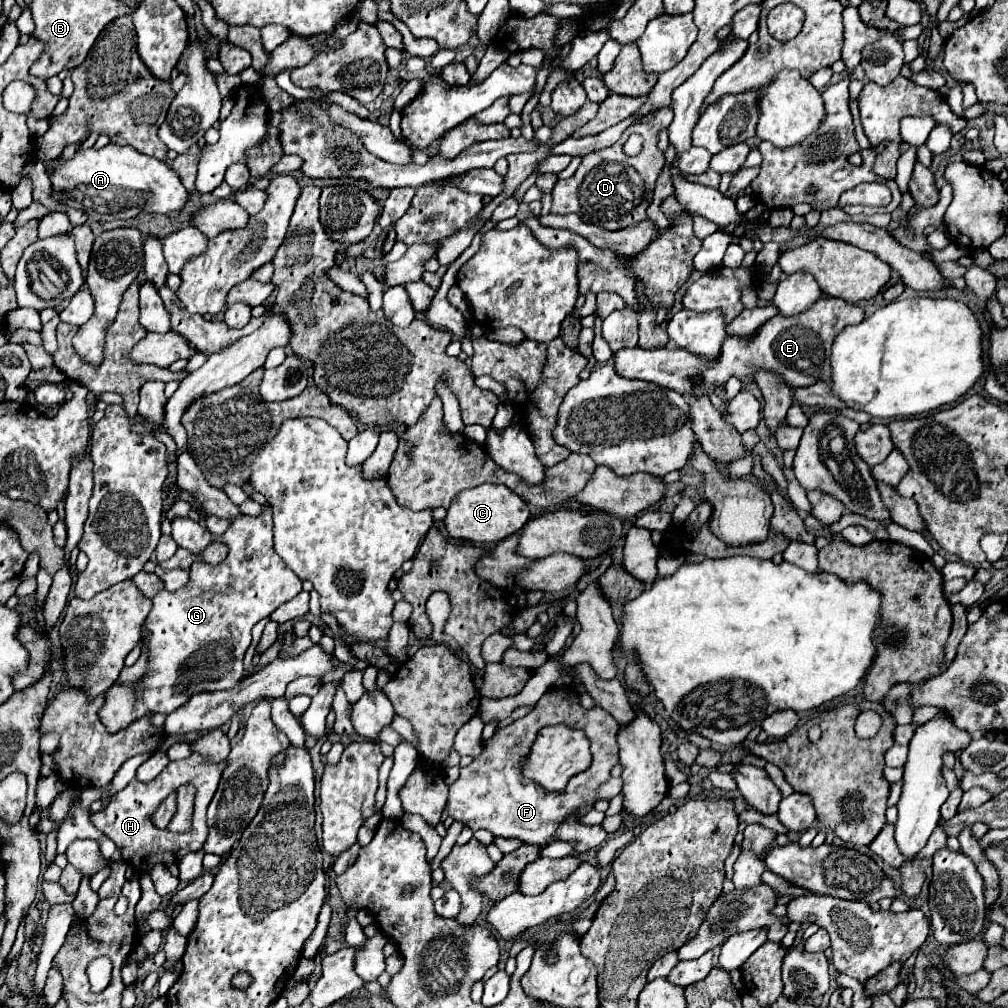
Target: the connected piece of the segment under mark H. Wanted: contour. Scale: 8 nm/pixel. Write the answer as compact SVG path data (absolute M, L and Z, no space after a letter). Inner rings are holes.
M191 754L185 760L177 760L177 762L169 762L169 766L151 782L139 782L139 780L131 780L121 792L117 792L109 806L97 814L93 814L93 824L105 834L109 836L123 852L123 858L129 866L133 866L135 870L141 872L141 902L135 908L135 916L137 916L137 926L141 934L147 934L151 928L147 926L145 918L159 908L161 904L161 896L155 892L153 882L149 878L149 872L155 864L171 864L171 862L179 862L185 854L199 850L205 840L207 840L207 822L205 822L205 814L207 814L207 806L213 798L213 792L217 790L221 772L225 768L225 762L221 764L209 764L209 760ZM183 784L193 784L197 788L197 796L195 796L195 822L191 822L191 828L187 832L171 832L171 830L159 830L153 826L151 822L151 814L159 808L159 804L169 796L169 792L177 790Z

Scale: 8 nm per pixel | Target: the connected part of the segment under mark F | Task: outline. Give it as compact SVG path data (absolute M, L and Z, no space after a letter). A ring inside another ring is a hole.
M551 688L549 692L543 694L543 698L539 700L533 712L513 722L511 726L499 730L489 742L485 742L483 752L469 766L461 768L459 780L455 780L449 786L447 816L467 824L471 830L485 828L501 838L519 838L527 844L543 846L555 834L557 826L563 820L567 818L579 820L585 812L593 808L597 788L601 782L605 782L611 776L609 772L619 760L617 730L619 730L617 722L601 706L595 706L593 710L585 710L577 702L577 696L573 690L571 690L571 696L563 696L561 690ZM559 722L567 724L569 728L579 728L587 734L591 742L591 752L593 752L593 764L589 766L589 770L573 776L565 792L559 792L559 794L541 792L537 784L527 780L521 782L521 760L525 760L525 754L531 748L531 736L537 736L537 732L543 726L559 724ZM511 766L513 766L513 780L509 780ZM575 808L579 808L577 814L575 814Z

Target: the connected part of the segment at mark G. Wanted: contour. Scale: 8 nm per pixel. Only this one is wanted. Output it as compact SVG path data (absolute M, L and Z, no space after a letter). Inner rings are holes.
M263 504L259 516L237 516L221 536L213 536L193 518L173 518L171 528L173 540L189 552L201 552L209 542L219 540L227 542L229 554L217 566L193 566L187 586L153 596L153 608L141 626L141 642L147 648L145 674L135 688L113 684L99 710L109 734L117 734L147 714L171 714L193 692L233 688L243 676L243 658L251 646L253 626L303 590L297 574L273 552L269 504Z

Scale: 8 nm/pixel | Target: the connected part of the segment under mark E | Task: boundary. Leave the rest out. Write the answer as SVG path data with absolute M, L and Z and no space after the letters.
M821 296L807 310L795 316L777 314L775 318L765 322L759 334L751 340L727 336L717 364L709 364L707 360L701 360L699 356L693 356L685 352L683 348L675 348L671 344L665 348L653 348L653 350L645 350L637 346L637 348L617 350L613 354L615 372L629 380L645 380L645 382L659 384L663 388L677 390L685 396L689 392L693 392L693 396L709 396L715 392L717 386L725 384L731 376L737 376L741 380L745 378L753 380L753 374L757 368L775 370L791 388L799 388L805 384L815 384L817 380L829 380L829 372L831 372L829 352L831 352L831 344L837 332L849 324L859 324L863 318L865 314L861 306L849 304L839 298Z

